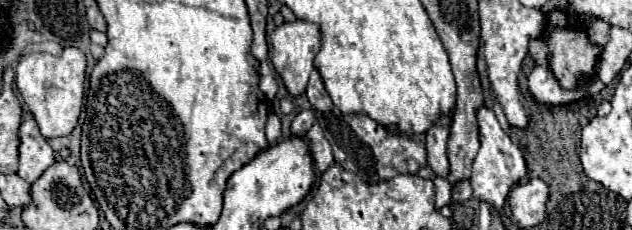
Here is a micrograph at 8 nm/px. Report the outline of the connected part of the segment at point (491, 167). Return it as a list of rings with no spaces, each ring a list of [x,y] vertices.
[[[487,106],[477,110],[477,122],[479,122],[479,136],[481,136],[481,148],[477,152],[477,156],[473,158],[473,166],[471,166],[471,188],[473,188],[473,196],[477,200],[485,200],[489,202],[493,208],[501,208],[507,194],[511,192],[511,188],[527,174],[527,166],[525,166],[525,158],[519,150],[519,146],[511,144],[511,138],[501,130],[493,110],[489,110]]]

